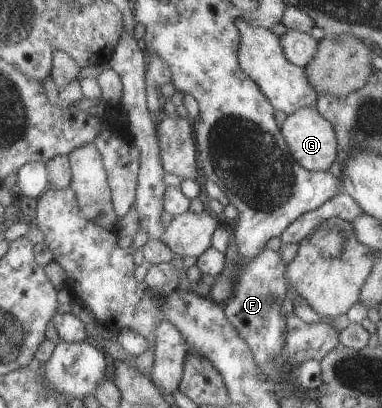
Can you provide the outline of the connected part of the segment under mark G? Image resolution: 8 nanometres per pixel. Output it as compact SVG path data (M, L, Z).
M315 107L299 108L292 114L286 115L280 132L284 135L290 156L299 167L314 172L324 172L333 165L337 153L335 130L329 121L319 115Z

